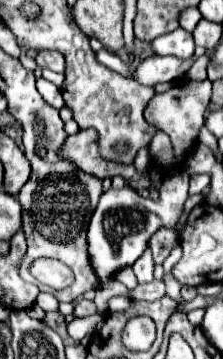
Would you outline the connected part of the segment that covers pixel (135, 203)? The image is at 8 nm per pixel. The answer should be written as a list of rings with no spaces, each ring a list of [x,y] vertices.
[[[186,172],[172,176],[168,182],[162,184],[162,198],[158,202],[152,202],[150,198],[142,198],[130,186],[122,190],[110,188],[108,192],[104,192],[88,222],[88,254],[90,254],[90,262],[94,266],[94,272],[98,274],[100,284],[110,282],[112,276],[120,272],[122,268],[132,266],[142,256],[144,248],[148,246],[150,236],[158,228],[162,226],[174,228],[184,210],[186,198],[188,198]]]

